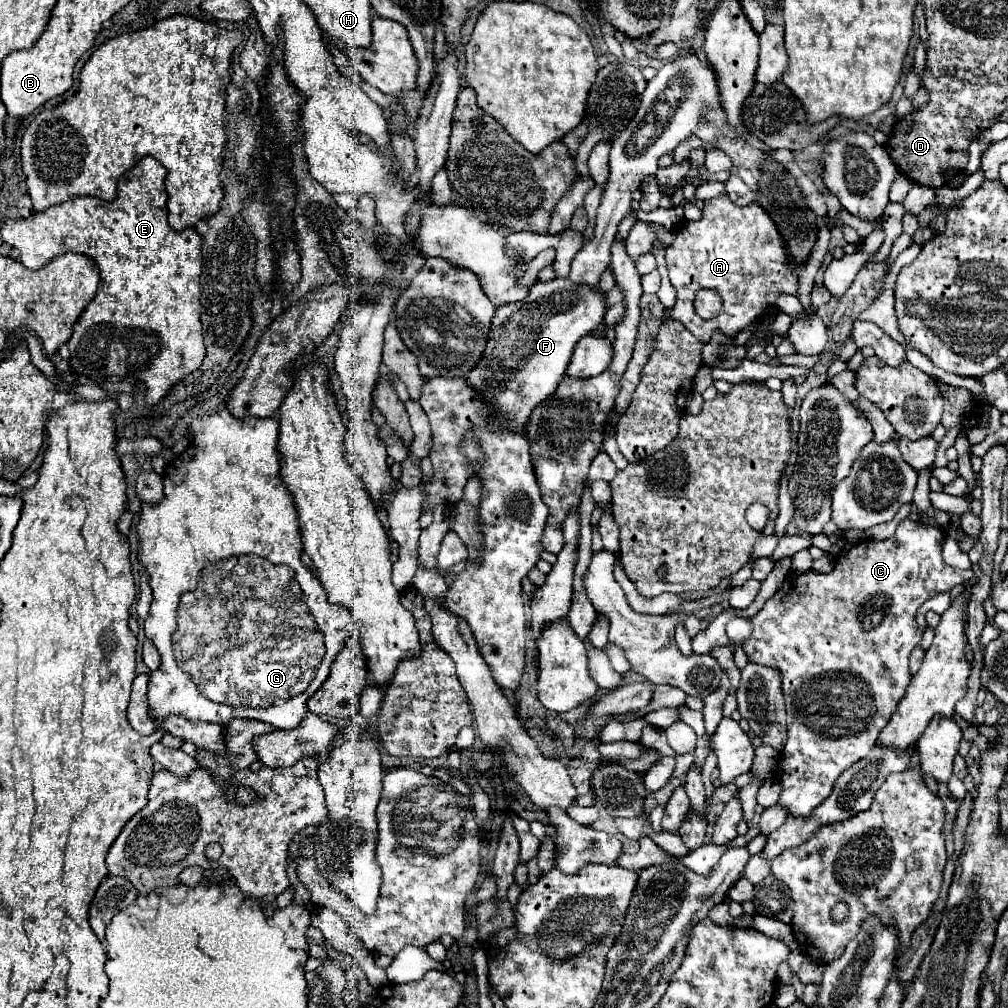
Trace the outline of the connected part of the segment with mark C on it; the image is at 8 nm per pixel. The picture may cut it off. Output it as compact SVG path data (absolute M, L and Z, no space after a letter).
M905 518L889 540L863 540L841 554L829 574L815 570L805 574L789 572L775 596L751 618L753 632L743 640L749 662L781 672L789 738L781 752L777 780L783 786L779 804L785 806L791 816L809 818L831 794L833 782L841 772L865 758L887 726L913 678L909 654L921 636L919 626L915 626L917 608L925 600L949 592L973 576L973 570L957 570L943 562L943 540L945 534L937 526L925 526Z

